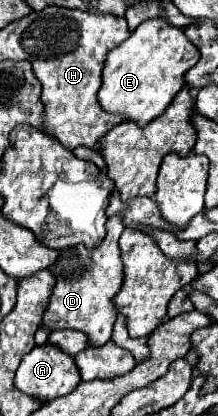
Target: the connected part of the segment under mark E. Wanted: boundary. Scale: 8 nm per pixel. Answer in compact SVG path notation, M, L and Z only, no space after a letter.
M148 19L108 53L102 71L102 87L98 91L98 103L104 111L122 115L136 121L140 127L158 117L184 87L182 75L198 63L198 49L186 39L182 29L168 25L162 19Z

